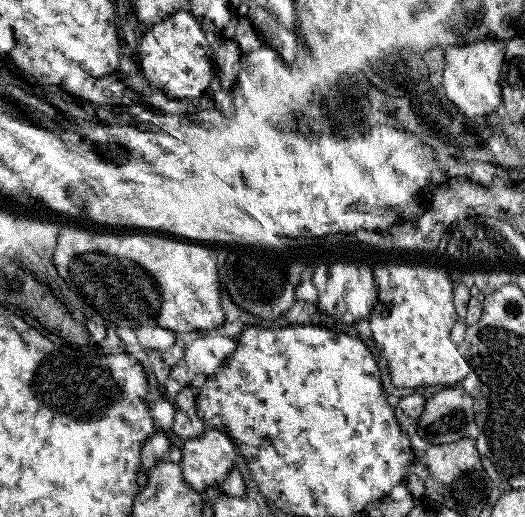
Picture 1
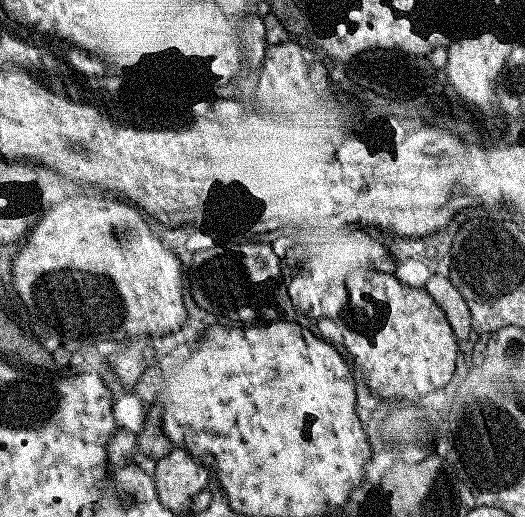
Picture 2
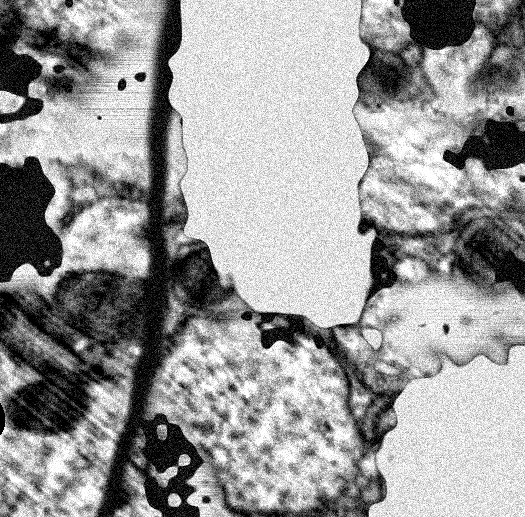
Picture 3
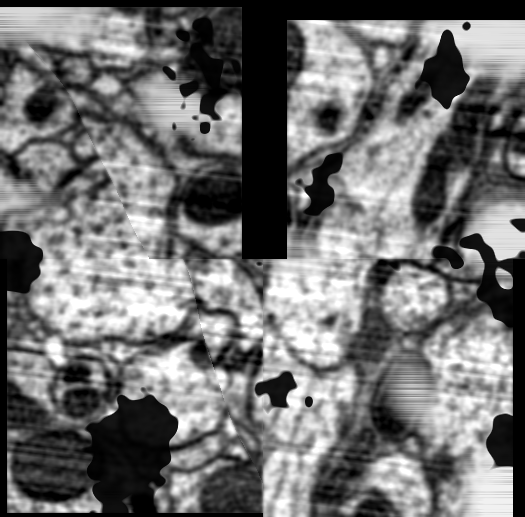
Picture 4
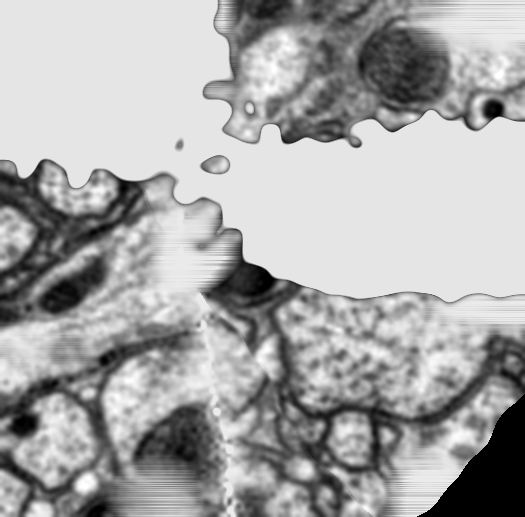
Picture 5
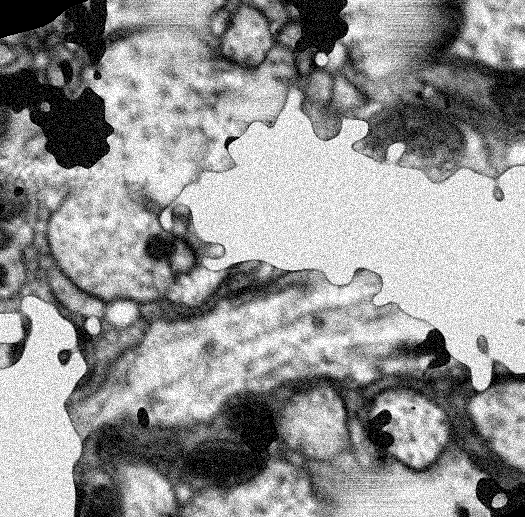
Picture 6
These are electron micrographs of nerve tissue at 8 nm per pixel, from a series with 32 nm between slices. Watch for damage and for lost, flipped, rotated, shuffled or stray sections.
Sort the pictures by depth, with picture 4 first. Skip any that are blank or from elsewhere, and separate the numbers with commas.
4, 3, 2, 6, 5, 1

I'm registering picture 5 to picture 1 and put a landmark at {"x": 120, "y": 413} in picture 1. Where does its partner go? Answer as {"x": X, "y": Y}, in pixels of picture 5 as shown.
{"x": 279, "y": 502}

